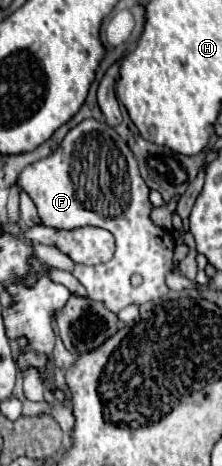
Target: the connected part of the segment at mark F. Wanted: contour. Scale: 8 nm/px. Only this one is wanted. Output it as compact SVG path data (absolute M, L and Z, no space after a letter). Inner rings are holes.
M84 119L74 129L68 131L60 147L50 157L28 165L16 179L16 185L20 187L20 191L28 193L34 205L38 207L42 225L52 227L56 231L74 231L74 229L90 225L90 227L102 227L114 235L116 251L108 263L74 265L72 269L72 275L86 287L90 299L100 301L104 303L106 309L110 309L112 313L118 313L128 305L142 305L146 301L160 299L162 295L168 293L164 279L172 271L172 265L174 265L172 255L174 255L176 239L170 231L164 231L162 227L154 225L154 221L150 219L150 213L154 209L150 201L150 187L140 177L138 161L134 153L128 149L124 139L112 127L108 127L106 123L94 121L94 119ZM134 273L140 273L144 277L140 287L130 285L130 277Z

